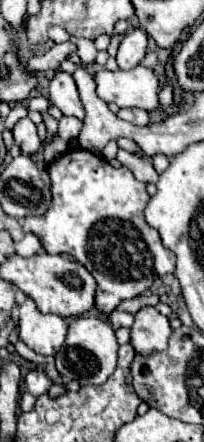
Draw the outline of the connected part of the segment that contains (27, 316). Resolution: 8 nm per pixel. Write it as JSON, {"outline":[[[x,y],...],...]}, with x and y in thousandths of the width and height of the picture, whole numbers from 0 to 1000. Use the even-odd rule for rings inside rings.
{"outline":[[[157,676],[98,690],[98,767],[176,799],[265,803],[324,767],[333,731],[294,713],[216,713]]]}

